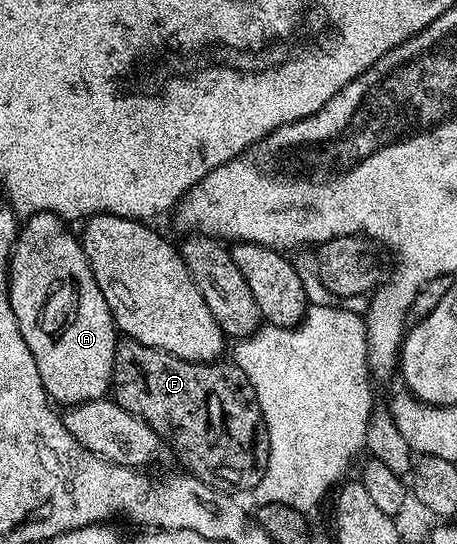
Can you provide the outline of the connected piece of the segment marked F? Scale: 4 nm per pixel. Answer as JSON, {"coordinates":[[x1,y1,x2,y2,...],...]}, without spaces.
{"coordinates":[[123,338,115,345,115,369,111,371,111,382,113,385,113,399,116,404,120,404,129,414,140,416,148,426,158,434,160,441,171,443,171,448,175,451,175,456,184,464,186,471,195,476,201,482,213,486,218,492,228,494,240,494,239,492,250,493,258,483,261,482,262,475,265,474,267,459,270,454,269,434,266,424,263,421,261,406,258,405,257,394,254,393,253,386,250,385,249,378,245,372,238,368,234,362,196,362,193,360,182,360,165,350,157,350,153,346,145,346,141,342,130,338]]}

